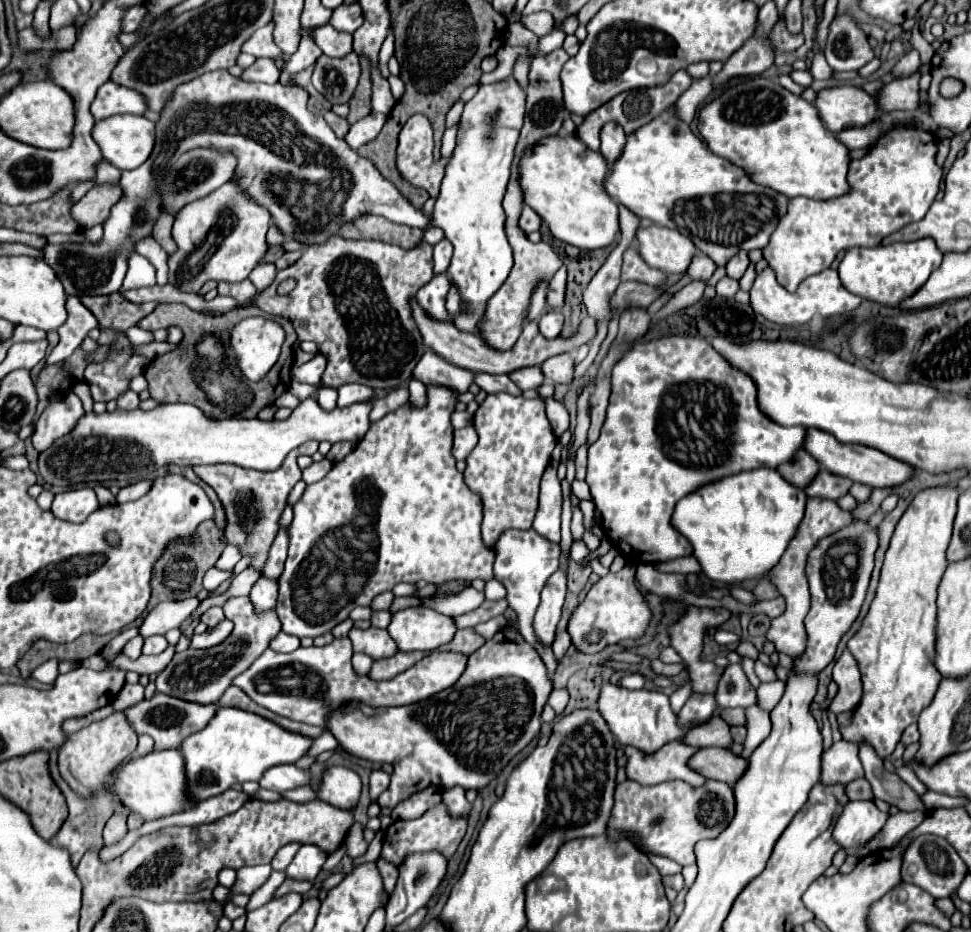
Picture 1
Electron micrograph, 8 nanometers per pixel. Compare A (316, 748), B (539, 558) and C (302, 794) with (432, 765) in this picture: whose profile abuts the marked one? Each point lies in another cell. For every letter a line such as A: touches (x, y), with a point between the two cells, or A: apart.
A: touches (334, 737)
B: touches (538, 653)
C: apart

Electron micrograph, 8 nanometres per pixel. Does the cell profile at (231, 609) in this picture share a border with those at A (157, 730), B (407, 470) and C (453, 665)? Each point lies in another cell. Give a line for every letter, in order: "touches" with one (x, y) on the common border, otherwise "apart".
A: touches (185, 699)
B: touches (278, 619)
C: touches (248, 666)

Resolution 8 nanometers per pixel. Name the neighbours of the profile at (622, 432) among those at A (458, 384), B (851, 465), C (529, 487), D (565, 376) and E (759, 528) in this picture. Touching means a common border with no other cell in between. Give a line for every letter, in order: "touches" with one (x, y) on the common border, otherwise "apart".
A: apart
B: touches (803, 439)
C: apart
D: apart
E: touches (699, 487)

